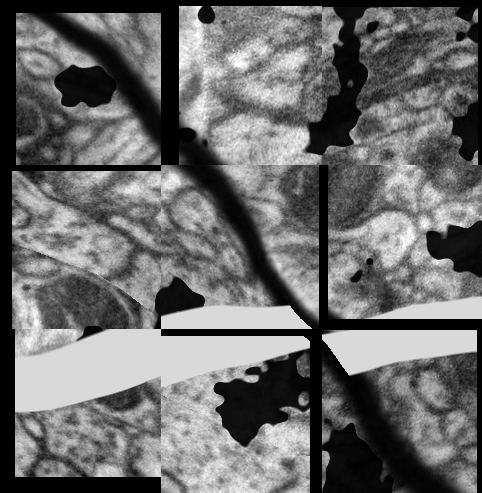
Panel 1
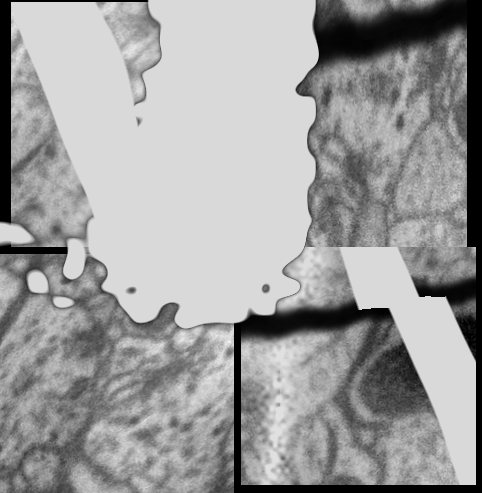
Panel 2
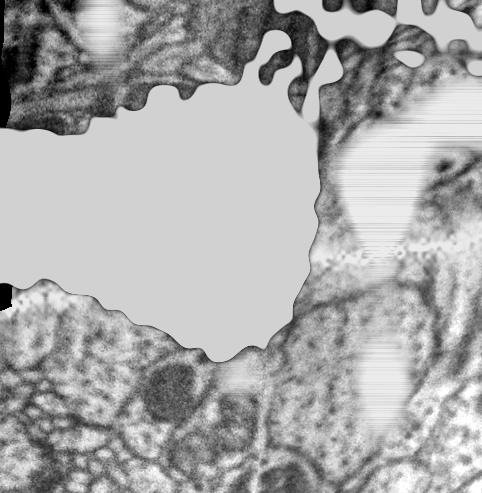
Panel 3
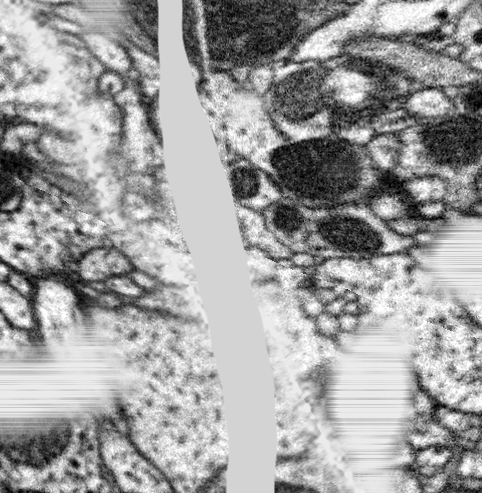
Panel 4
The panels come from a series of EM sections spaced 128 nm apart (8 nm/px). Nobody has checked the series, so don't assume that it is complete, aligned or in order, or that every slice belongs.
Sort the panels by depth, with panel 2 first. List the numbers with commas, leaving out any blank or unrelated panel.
2, 1, 3, 4

